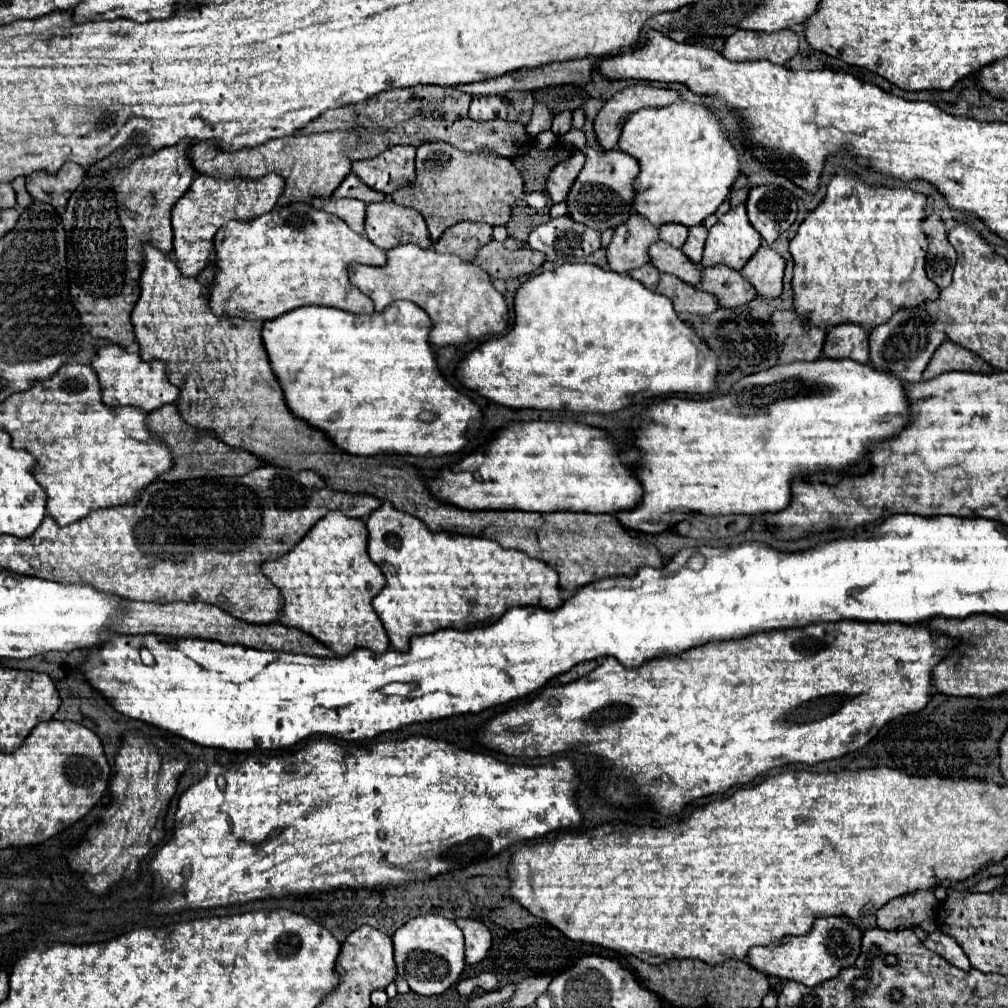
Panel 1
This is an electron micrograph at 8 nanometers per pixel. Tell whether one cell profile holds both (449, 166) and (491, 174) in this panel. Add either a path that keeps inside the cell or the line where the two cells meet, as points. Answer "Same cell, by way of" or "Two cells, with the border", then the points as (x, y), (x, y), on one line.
Same cell, by way of (470, 176)

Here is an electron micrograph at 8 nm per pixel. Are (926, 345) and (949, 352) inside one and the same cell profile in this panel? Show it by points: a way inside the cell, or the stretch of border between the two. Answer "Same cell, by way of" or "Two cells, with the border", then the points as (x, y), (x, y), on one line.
Two cells, with the border (923, 380), (924, 371), (932, 360), (936, 349), (939, 349), (940, 345), (943, 345), (944, 341), (947, 340)

